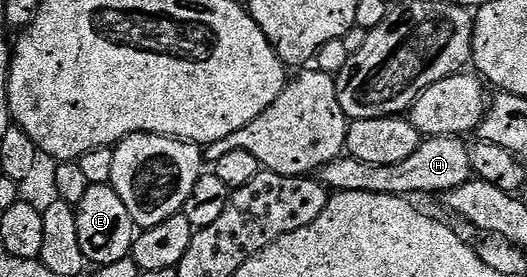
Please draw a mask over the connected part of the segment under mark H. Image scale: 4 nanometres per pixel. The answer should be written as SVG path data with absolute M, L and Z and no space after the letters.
M443 135L425 138L413 156L392 166L372 166L343 155L321 168L320 181L333 192L370 192L412 197L414 193L438 193L458 189L473 178L470 147L463 138Z

